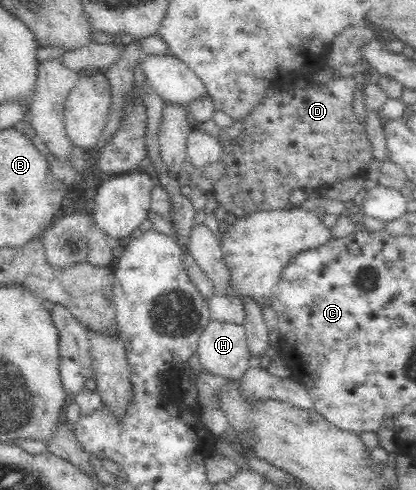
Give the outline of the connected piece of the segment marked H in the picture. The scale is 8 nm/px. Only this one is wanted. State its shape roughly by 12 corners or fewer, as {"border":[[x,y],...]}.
{"border":[[211,320],[196,355],[206,372],[240,381],[245,327]]}

